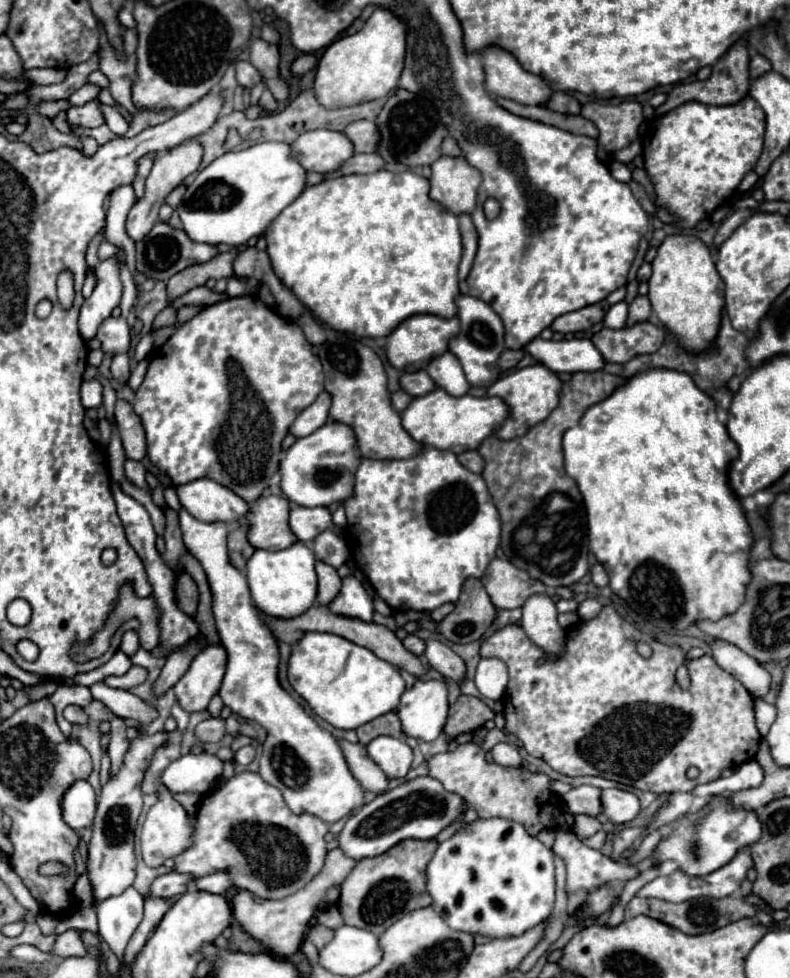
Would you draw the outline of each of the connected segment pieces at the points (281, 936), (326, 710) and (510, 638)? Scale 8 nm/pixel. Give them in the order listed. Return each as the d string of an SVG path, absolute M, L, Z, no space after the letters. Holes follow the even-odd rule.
M330 849L328 855L326 855L326 863L324 863L322 871L310 881L310 885L306 885L298 893L292 893L290 897L284 897L282 901L262 901L260 897L254 897L252 893L240 891L232 899L234 917L240 921L244 931L248 931L262 945L266 945L266 949L270 949L274 955L290 957L298 951L298 947L302 943L302 937L304 937L304 931L308 927L308 921L320 909L320 903L322 903L326 891L330 887L340 887L342 881L346 879L346 875L350 873L350 869L354 869L356 863L358 861L354 861L352 857L346 857L342 853L342 849Z
M306 633L304 639L294 645L288 681L308 701L316 715L338 729L358 729L394 711L406 689L398 667L376 657L370 649L332 633Z
M604 607L598 617L570 629L566 653L552 663L542 661L544 653L526 637L520 625L508 625L502 631L496 631L482 643L480 655L496 657L508 667L510 681L502 697L506 731L516 735L530 755L544 759L558 773L572 777L600 775L642 791L664 795L692 791L700 783L718 779L722 769L738 767L756 757L760 733L756 729L754 699L750 693L730 673L718 667L712 655L702 655L686 665L690 673L690 687L682 689L676 683L676 669L684 663L684 651L640 633L624 621L614 607ZM640 641L648 643L652 649L648 659L636 651L636 643ZM690 767L700 771L696 779L686 777Z

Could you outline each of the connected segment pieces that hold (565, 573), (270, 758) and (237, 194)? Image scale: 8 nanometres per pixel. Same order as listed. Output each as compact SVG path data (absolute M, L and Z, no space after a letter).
M602 371L576 375L578 391L564 385L560 405L546 421L534 425L524 437L504 441L492 435L478 447L478 453L486 461L482 477L502 517L502 551L510 563L528 571L530 577L540 579L550 589L580 581L590 567L586 509L576 481L564 471L562 435L580 421L588 407L604 401L614 389L626 385L624 377L616 379L616 375Z
M184 507L178 515L184 543L208 575L216 629L228 651L228 669L220 685L220 697L232 713L242 719L258 721L268 733L258 761L260 777L282 793L292 813L310 813L326 823L346 817L352 809L364 805L364 789L352 777L332 733L318 727L318 723L280 687L280 649L276 637L266 629L266 621L262 621L258 609L252 605L246 577L228 561L228 525L198 521Z
M266 141L262 145L252 145L250 149L242 151L230 151L222 157L214 159L206 169L202 169L192 185L188 185L188 191L178 207L182 229L188 233L188 237L196 243L208 243L208 245L244 245L250 243L252 237L260 237L266 227L278 217L278 213L290 205L290 201L298 199L306 187L306 169L302 169L300 161L292 155L292 149L288 143L280 141Z

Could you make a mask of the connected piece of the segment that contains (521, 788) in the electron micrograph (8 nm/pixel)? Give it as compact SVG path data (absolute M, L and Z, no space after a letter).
M464 743L456 751L432 755L428 761L428 775L438 779L446 791L458 793L466 799L468 809L476 809L482 819L502 817L526 825L530 835L538 835L542 827L554 827L554 815L560 813L560 797L548 791L550 777L544 773L530 773L526 767L502 767L486 763L484 749L474 743Z

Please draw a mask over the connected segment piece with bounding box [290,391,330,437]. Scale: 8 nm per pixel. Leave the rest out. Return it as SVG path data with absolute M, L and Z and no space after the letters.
M322 391L316 397L316 401L296 417L296 421L290 427L290 433L296 437L306 437L314 433L328 421L328 411L330 411L330 393Z

